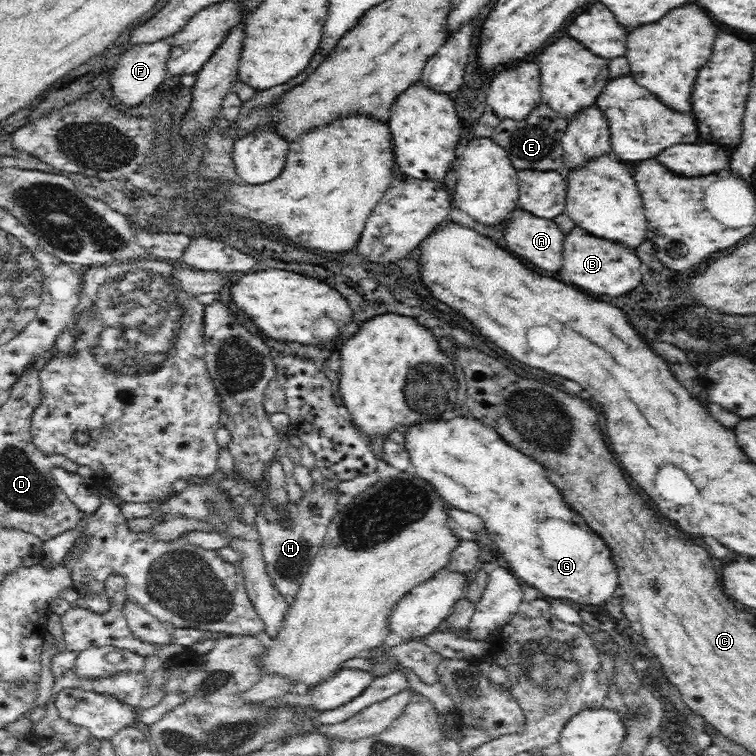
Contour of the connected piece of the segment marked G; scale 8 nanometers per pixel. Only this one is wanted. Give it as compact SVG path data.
M469 414L448 420L443 417L440 420L418 418L418 422L404 425L400 431L410 471L428 480L450 509L456 508L480 516L486 522L488 532L494 534L496 544L504 552L508 564L516 570L514 574L518 578L554 598L570 598L574 602L586 604L602 604L612 598L620 582L610 548L594 530L590 530L578 512L568 510L562 504L558 490L546 480L544 472L534 460L522 456L518 450L508 446L490 426L482 424L480 419Z

